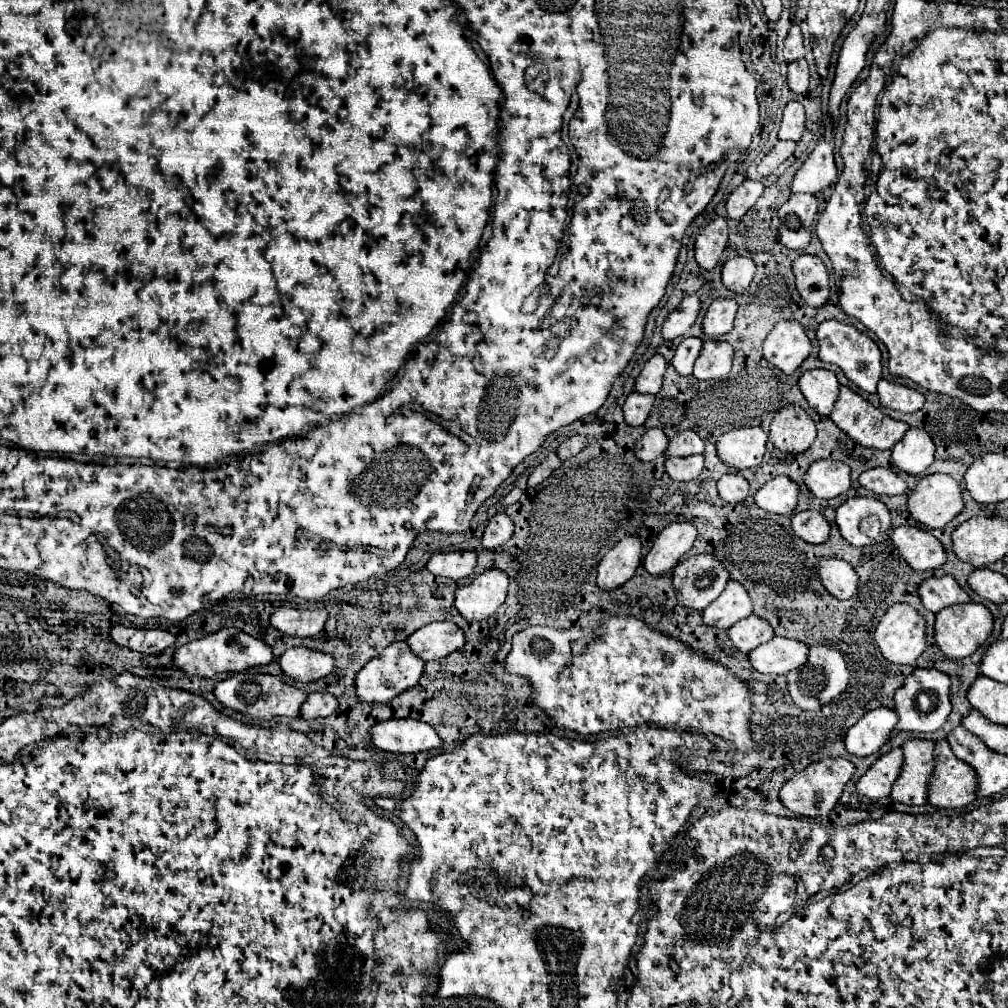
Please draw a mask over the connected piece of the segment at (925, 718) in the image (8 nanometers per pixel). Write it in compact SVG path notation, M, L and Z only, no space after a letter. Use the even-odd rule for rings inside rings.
M916 668L904 682L904 686L896 692L896 712L900 716L898 728L894 732L906 730L906 732L936 732L944 726L952 706L950 706L950 678L934 668ZM920 694L928 694L930 706L924 708L920 702Z

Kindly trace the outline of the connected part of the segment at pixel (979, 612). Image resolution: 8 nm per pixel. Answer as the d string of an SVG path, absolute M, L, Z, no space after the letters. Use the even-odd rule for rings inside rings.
M954 604L936 614L934 638L948 658L976 652L994 628L994 616L984 604Z

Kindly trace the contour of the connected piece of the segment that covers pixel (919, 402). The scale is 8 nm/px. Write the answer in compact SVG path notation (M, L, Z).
M888 380L878 382L878 398L884 408L898 412L918 412L924 406L924 396L918 390Z

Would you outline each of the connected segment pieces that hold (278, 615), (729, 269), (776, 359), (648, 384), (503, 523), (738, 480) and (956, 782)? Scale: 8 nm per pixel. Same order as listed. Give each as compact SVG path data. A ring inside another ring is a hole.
M276 608L270 616L270 624L288 636L316 636L328 620L326 608L320 610L296 610L296 608Z
M746 256L730 258L722 266L722 284L730 292L742 294L750 286L754 272L756 272L756 266L754 266L752 258L746 258Z
M780 320L766 336L762 348L768 362L772 362L784 374L792 374L808 358L812 344L800 322Z
M654 354L642 368L634 390L640 394L658 394L662 386L662 376L666 370L666 360L660 354Z
M500 512L488 522L484 536L482 536L482 546L488 550L494 550L494 548L502 546L512 536L512 532L514 532L512 520L504 512Z
M724 474L718 480L718 492L726 502L744 502L748 496L748 480L740 474Z
M938 740L934 754L936 754L936 768L930 780L928 804L936 808L962 808L962 806L972 804L976 800L976 790L978 790L978 778L974 778L972 766L966 766L966 762L960 762L954 756L948 740Z

